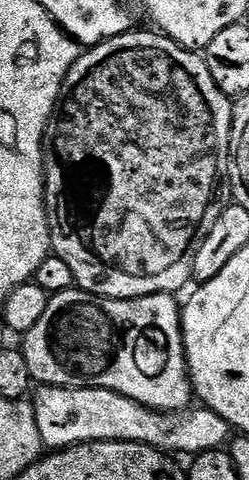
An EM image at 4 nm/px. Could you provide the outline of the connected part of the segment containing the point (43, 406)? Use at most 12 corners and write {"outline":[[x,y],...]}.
{"outline":[[38,385],[43,444],[141,442],[196,456],[229,422],[162,412],[99,388]]}

